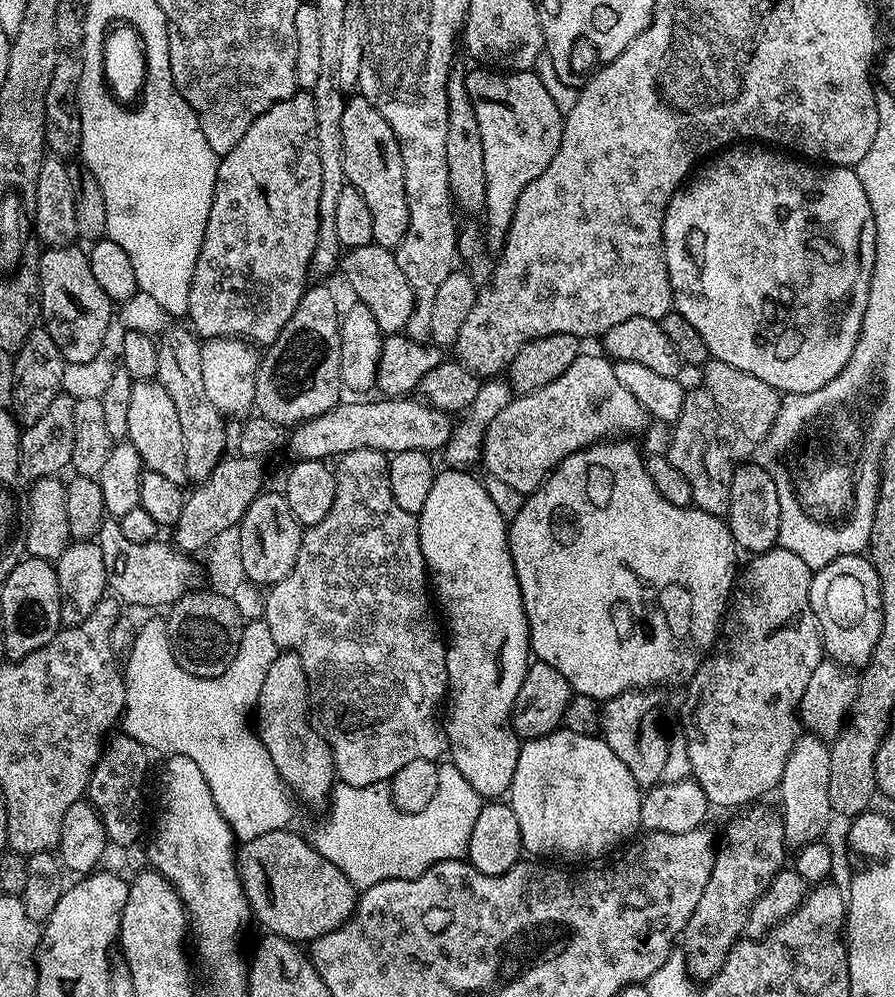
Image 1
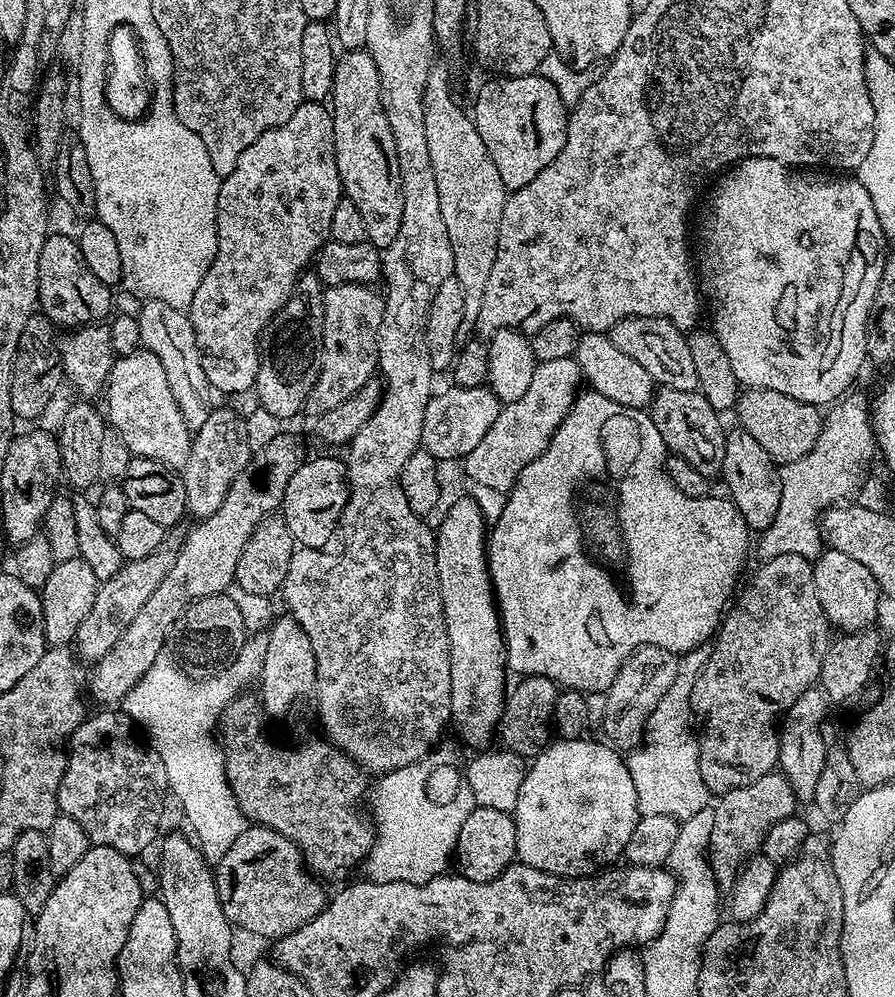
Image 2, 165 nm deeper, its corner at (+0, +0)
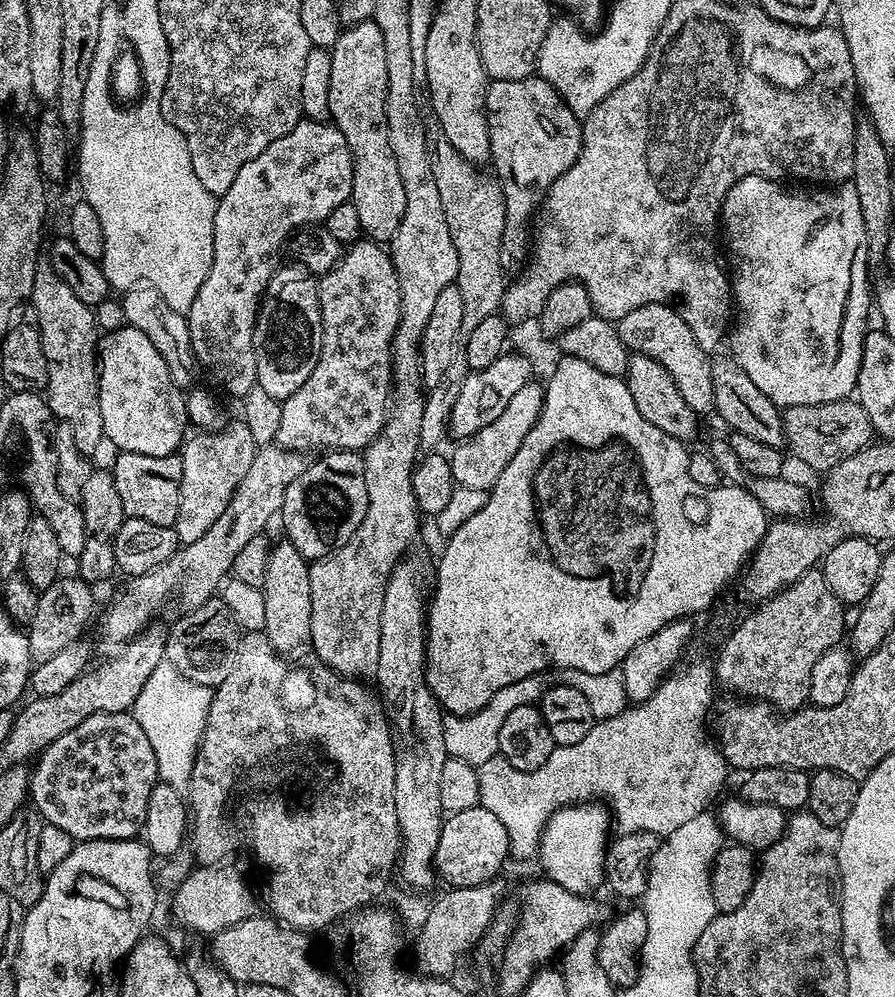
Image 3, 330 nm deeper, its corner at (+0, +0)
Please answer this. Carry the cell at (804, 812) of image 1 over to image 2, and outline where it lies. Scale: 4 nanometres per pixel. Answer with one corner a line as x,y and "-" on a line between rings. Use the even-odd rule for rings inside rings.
819,686
808,688
802,694
802,698
798,698
798,702
794,702
794,706
788,708
778,728
780,733
778,768
790,782
796,799
800,802
804,800
811,802
814,798
814,790
818,787
818,778
826,762
829,745
824,744
824,719
828,716
828,707
830,701
823,688

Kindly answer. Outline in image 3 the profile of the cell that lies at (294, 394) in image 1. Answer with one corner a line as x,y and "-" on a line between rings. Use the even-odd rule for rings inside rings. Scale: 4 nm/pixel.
295,262
286,264
277,267
264,291
252,339
257,385
282,402
310,378
318,364
323,334
317,277
306,266

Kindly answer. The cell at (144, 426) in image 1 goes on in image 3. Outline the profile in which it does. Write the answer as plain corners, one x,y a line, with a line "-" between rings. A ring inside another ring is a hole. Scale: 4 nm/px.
125,326
113,332
105,332
99,337
98,375
98,402
102,410
104,434
109,445
112,443
120,452
170,456
185,443
184,431
190,428
185,393
174,382
174,378
170,378
170,370
166,370
166,361
162,359
162,354
158,354
154,342
150,342
150,338
142,334
142,330

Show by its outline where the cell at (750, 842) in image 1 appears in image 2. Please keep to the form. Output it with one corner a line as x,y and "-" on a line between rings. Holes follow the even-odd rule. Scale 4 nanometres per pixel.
779,770
762,774
762,778
750,782
750,786
721,792
717,800
720,801
714,804
714,830
710,830
707,853
717,885
728,890
745,862
763,849
764,839
772,824
787,816
797,815
798,801
790,782

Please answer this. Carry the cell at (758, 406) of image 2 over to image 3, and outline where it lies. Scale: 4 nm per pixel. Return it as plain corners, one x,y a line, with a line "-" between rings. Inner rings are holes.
855,399
835,400
825,404
803,404
783,409
784,442
808,468
819,474
841,464
846,458
858,454
873,443
872,423
866,410

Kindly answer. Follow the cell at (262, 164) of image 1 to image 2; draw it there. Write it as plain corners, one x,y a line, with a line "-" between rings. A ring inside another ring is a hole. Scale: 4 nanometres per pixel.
320,102
300,103
294,110
294,114
290,114
290,118
286,118
286,122
282,122
282,126
274,126
263,132
258,138
254,138
254,142
250,142
250,146
246,146
246,150
242,150
242,158
238,158
238,166
234,166
234,170
229,176
221,179
218,206
216,207
218,250
206,278
202,278
202,286
198,286
198,294
194,294
194,302
190,309
196,341
201,353
206,357
206,367
209,371
208,380
217,393
225,392
228,396
236,396
239,392
251,393
255,389
256,375
260,369
260,336
264,333
264,328
272,323
283,304
295,293
296,279
315,261
321,246
328,243
330,222
334,218
334,206
338,206
340,199
342,199
342,189
334,150
332,113

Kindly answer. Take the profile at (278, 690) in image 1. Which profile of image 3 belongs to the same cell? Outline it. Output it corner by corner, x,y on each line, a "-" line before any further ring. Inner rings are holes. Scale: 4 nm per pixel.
286,538
273,543
269,550
263,592
266,618
263,631
281,654
289,654
312,639
310,634
310,570
309,561

